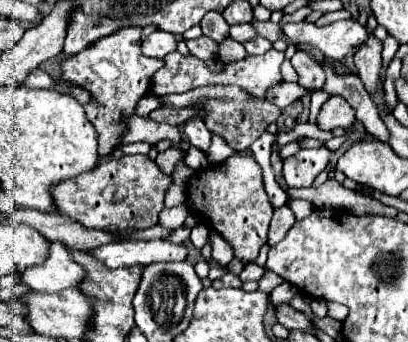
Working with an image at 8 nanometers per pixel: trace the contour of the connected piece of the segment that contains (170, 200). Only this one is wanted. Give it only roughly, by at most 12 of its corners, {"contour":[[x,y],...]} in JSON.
{"contour":[[174,184],[166,192],[166,208],[184,204],[186,192],[184,188]]}

